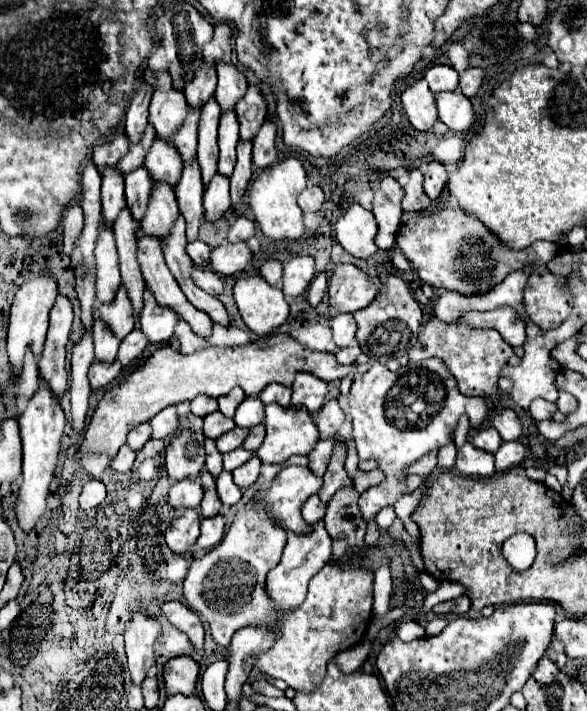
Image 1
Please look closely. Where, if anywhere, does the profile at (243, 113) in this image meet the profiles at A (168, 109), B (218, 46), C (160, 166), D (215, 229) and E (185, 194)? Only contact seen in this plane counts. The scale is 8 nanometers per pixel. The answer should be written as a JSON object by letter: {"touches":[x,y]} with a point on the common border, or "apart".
{"A":"apart","B":"apart","C":"apart","D":"apart","E":"apart"}

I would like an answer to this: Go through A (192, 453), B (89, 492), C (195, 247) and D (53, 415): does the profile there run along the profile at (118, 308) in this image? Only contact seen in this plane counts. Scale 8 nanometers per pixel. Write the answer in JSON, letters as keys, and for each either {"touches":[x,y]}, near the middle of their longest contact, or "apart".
{"A":"apart","B":"apart","C":"apart","D":"apart"}

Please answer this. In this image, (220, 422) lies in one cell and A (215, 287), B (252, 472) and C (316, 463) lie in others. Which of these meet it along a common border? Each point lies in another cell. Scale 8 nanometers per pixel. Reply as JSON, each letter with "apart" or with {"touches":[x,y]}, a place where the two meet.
{"A":"apart","B":"apart","C":"apart"}

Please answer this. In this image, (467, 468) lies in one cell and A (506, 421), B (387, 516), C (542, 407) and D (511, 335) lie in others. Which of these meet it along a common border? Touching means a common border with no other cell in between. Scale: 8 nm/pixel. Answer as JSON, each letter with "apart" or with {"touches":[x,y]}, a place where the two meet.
{"A":"apart","B":"apart","C":"apart","D":"apart"}

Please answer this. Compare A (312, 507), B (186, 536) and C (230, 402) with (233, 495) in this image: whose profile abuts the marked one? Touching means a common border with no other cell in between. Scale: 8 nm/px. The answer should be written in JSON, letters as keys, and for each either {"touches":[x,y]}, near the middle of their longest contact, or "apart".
{"A":"apart","B":"apart","C":"apart"}

